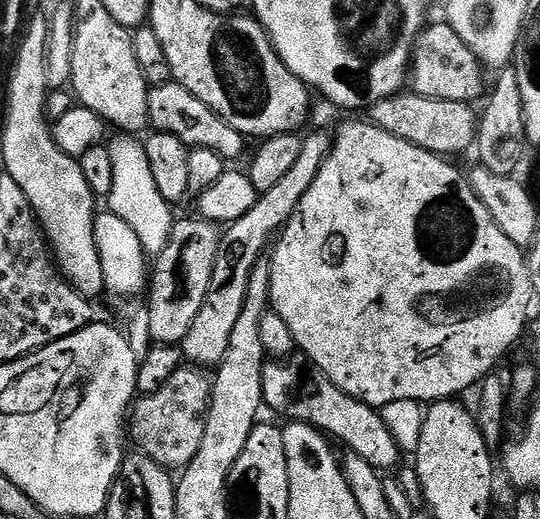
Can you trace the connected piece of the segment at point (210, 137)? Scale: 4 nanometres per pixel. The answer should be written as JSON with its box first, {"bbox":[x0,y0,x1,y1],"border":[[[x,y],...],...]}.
{"bbox":[147,83,247,163],"border":[[[170,83],[167,85],[154,85],[149,90],[147,99],[147,111],[149,112],[150,126],[156,132],[170,133],[188,145],[190,149],[210,149],[219,154],[227,163],[233,163],[237,156],[244,151],[247,139],[235,127],[227,124],[207,103],[195,99],[187,87]]]}

